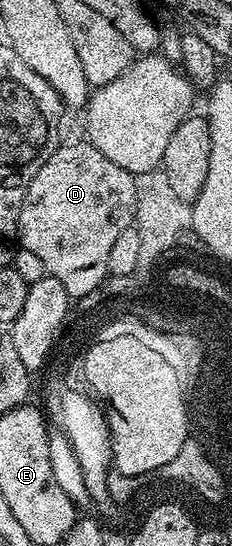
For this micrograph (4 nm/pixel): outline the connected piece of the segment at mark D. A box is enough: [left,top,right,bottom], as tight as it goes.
[18,142,137,298]

